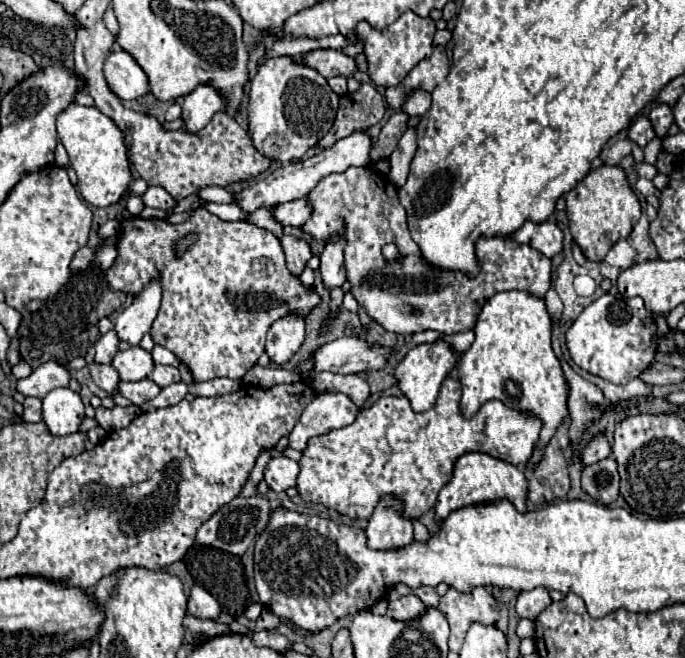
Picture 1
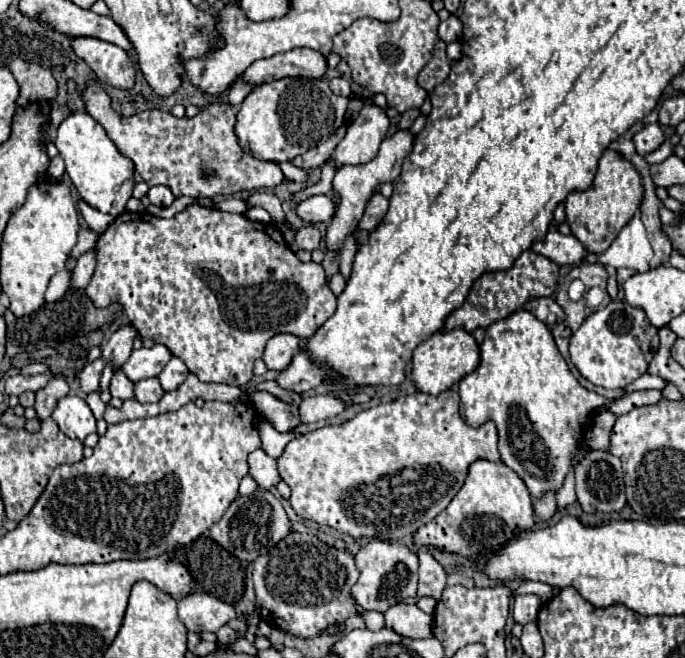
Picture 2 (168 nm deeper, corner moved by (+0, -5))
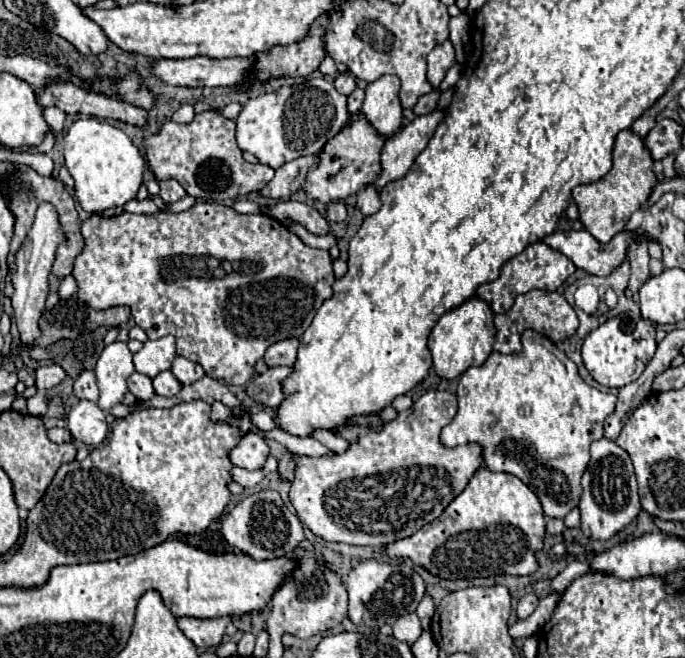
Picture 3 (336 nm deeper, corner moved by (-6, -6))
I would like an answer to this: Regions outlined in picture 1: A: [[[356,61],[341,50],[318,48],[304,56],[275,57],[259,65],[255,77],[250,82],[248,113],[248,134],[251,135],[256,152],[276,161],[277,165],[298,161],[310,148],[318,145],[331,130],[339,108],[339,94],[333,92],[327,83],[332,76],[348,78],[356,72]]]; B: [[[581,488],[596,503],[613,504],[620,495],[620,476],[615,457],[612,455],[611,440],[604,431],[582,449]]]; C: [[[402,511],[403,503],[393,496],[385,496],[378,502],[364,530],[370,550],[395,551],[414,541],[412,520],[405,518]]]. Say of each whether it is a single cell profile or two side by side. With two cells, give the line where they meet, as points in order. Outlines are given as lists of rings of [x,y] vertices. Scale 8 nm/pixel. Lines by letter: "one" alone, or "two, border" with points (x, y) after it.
A: two, border (294, 57), (297, 62), (312, 67), (326, 79)
B: two, border (611, 455), (609, 454), (602, 459), (582, 466)
C: one

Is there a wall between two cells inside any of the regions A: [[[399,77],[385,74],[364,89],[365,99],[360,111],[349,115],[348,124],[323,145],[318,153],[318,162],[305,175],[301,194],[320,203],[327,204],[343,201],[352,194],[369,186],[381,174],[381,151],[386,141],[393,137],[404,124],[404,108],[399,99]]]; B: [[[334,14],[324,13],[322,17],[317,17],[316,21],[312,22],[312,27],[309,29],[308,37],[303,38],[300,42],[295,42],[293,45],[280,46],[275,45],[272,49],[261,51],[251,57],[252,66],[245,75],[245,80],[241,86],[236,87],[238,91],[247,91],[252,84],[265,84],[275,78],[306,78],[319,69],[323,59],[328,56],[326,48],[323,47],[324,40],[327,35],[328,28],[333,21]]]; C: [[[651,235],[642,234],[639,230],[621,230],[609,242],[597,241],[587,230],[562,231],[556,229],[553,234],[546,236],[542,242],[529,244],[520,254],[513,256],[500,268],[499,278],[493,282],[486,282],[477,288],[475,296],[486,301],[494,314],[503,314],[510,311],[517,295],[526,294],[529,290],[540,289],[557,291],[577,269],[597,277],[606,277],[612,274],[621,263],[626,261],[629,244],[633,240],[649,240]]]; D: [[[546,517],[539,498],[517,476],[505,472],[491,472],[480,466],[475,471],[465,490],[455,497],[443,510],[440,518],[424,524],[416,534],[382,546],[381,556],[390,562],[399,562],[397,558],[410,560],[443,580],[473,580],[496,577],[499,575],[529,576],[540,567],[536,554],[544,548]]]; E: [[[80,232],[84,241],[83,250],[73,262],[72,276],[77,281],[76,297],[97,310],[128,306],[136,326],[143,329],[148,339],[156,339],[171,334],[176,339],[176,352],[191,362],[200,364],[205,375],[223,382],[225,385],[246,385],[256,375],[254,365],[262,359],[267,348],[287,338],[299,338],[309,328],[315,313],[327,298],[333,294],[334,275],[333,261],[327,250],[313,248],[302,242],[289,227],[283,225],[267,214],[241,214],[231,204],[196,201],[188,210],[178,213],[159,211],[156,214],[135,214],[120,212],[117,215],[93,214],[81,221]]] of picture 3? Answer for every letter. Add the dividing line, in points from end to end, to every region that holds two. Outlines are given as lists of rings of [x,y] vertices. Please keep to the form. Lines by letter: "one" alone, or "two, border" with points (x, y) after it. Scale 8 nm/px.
A: two, border (360, 111), (373, 127), (387, 139)
B: one
C: two, border (542, 242), (560, 251), (577, 268)
D: one
E: one

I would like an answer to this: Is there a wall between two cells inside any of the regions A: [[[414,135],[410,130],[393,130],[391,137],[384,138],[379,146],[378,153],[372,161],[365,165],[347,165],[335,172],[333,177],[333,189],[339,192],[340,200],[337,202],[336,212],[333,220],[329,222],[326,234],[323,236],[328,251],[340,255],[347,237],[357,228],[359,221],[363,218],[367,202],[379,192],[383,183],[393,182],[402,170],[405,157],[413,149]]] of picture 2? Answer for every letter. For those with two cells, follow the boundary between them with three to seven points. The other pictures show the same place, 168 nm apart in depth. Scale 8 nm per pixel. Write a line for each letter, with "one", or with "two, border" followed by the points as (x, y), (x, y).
A: one

